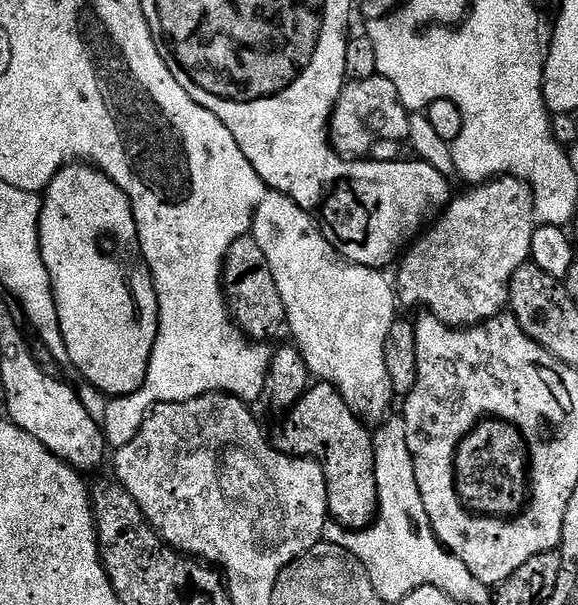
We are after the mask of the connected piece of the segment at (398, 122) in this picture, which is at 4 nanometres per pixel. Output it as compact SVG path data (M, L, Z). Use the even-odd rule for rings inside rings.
M371 75L365 81L349 80L340 93L334 110L334 133L340 136L339 152L344 155L360 155L364 141L401 141L407 142L410 111L400 102L398 87L390 79Z

